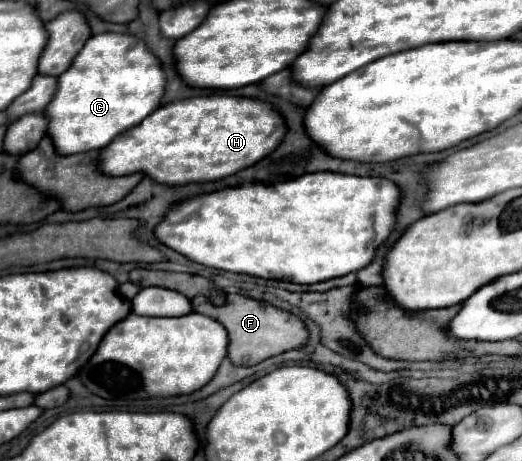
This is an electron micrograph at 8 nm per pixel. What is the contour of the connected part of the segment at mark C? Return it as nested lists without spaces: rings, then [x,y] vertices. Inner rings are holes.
[[[100,33],[100,35],[92,35],[84,49],[80,51],[80,55],[76,55],[76,61],[72,61],[70,69],[64,71],[60,77],[58,77],[58,91],[54,95],[54,99],[50,101],[50,105],[46,107],[46,115],[50,119],[48,123],[48,135],[52,137],[52,141],[56,141],[56,147],[60,149],[60,153],[86,153],[86,151],[94,151],[94,149],[104,149],[116,135],[124,133],[126,129],[132,129],[136,127],[144,117],[148,117],[152,111],[156,111],[160,105],[162,105],[162,97],[166,93],[166,73],[164,73],[164,67],[160,63],[160,59],[146,47],[146,43],[134,35],[126,35],[126,33]]]

